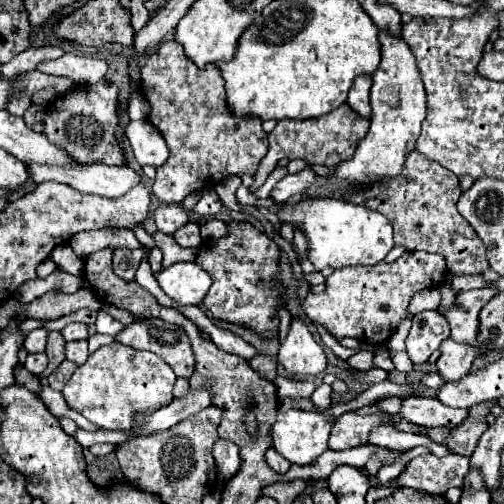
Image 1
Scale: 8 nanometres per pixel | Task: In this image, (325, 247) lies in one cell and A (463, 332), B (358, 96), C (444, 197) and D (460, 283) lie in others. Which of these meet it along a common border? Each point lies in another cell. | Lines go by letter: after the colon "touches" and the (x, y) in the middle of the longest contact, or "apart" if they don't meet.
A: apart
B: apart
C: touches (376, 211)
D: apart

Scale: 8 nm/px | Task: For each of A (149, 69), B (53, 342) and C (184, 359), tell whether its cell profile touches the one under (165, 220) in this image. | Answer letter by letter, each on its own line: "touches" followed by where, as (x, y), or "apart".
A: touches (170, 203)
B: apart
C: apart

